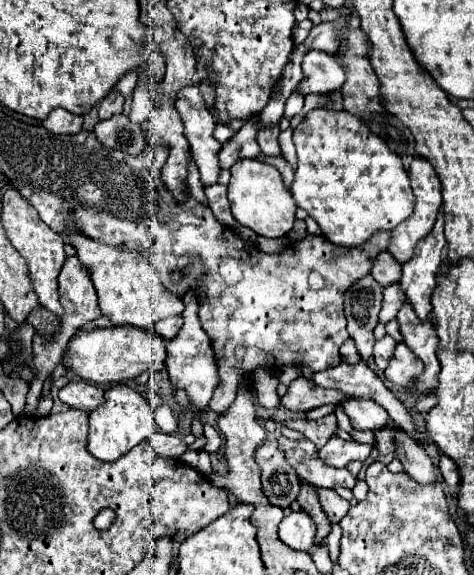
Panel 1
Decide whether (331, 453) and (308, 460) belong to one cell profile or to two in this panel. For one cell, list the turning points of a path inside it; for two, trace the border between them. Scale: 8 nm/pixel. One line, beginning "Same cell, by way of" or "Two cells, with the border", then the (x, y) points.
Two cells, with the border (318, 450), (318, 456), (320, 457), (320, 460), (324, 462), (325, 465), (332, 466), (332, 468), (337, 469), (346, 467)

